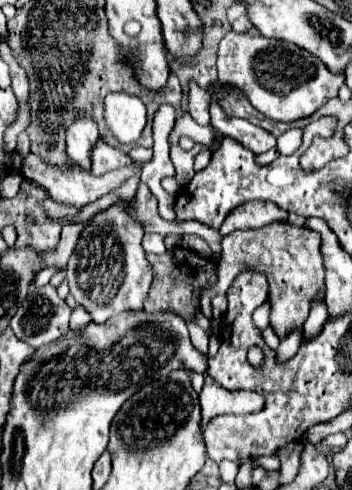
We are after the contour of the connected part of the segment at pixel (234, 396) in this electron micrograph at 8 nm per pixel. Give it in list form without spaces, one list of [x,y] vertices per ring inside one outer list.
[[[204,371],[204,387],[200,391],[200,407],[202,407],[202,427],[206,427],[206,419],[214,415],[239,415],[256,413],[262,409],[264,397],[252,391],[226,391],[214,379],[210,379],[208,371]]]

